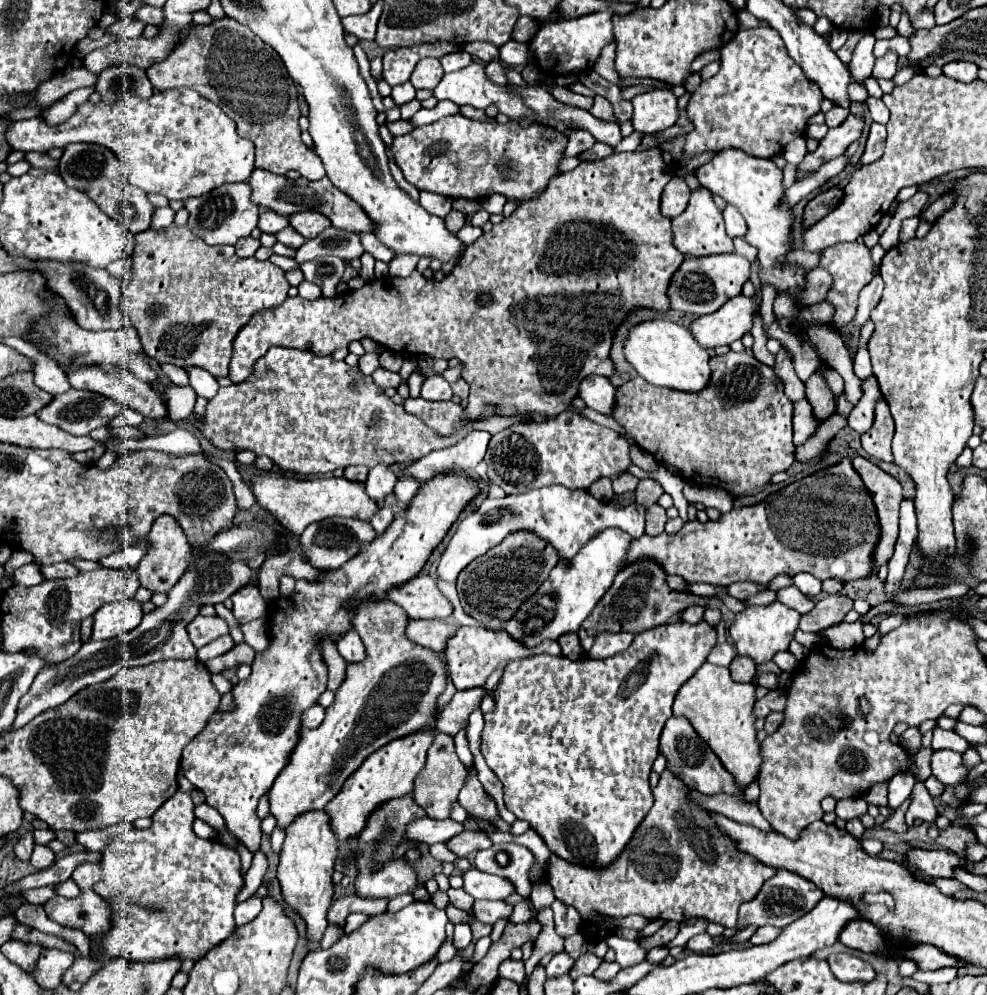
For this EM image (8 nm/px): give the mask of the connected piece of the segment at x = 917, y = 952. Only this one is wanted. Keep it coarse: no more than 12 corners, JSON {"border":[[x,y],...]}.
{"border":[[912,948],[908,958],[920,970],[964,966],[964,962],[932,948]]}

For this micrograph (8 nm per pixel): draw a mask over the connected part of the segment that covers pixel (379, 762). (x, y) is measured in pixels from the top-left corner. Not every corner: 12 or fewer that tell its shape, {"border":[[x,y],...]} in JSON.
{"border":[[432,728],[378,748],[326,804],[340,840],[412,792]]}

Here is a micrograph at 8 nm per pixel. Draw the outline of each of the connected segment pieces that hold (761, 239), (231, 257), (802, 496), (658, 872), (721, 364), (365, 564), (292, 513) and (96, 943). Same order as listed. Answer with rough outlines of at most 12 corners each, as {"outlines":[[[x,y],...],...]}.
{"outlines":[[[724,148],[698,182],[734,206],[758,248],[760,282],[792,296],[792,212],[780,208],[782,170]],[[188,226],[136,234],[122,308],[158,364],[228,376],[288,296]],[[850,458],[676,534],[690,584],[870,578],[880,520]],[[664,770],[602,872],[550,858],[584,924],[640,914],[734,928],[776,874]],[[748,352],[700,392],[640,376],[612,418],[692,484],[744,496],[794,462],[792,400]],[[420,486],[356,560],[296,582],[272,648],[182,754],[248,850],[258,800],[326,690],[318,638],[412,580],[478,486]],[[254,476],[260,506],[296,536],[330,516],[370,520],[378,502],[348,478]],[[176,792],[104,848],[102,960],[198,962],[226,940],[240,854]]]}

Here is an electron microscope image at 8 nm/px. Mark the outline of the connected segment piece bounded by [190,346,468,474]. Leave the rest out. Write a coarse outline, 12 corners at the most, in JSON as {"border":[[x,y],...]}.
{"border":[[272,346],[190,426],[282,470],[414,462],[440,440],[332,356]]}

